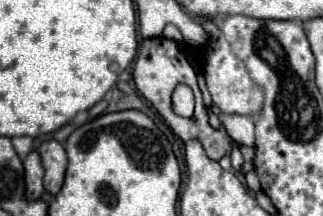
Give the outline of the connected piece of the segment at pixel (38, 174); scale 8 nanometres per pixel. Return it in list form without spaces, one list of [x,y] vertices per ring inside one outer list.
[[[31,151],[25,161],[25,183],[27,183],[27,199],[39,199],[43,195],[43,165],[37,151]]]

